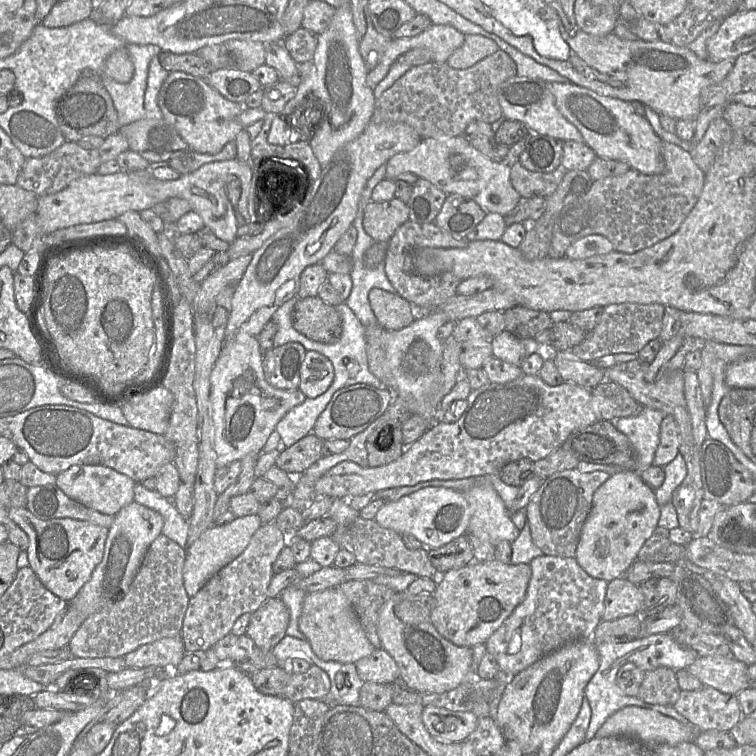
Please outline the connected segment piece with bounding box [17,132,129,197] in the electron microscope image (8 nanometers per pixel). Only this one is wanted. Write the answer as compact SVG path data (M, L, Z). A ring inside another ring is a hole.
M117 132L107 137L103 144L95 149L84 149L78 143L66 141L62 146L43 157L26 158L19 173L17 185L34 192L37 196L54 194L66 189L74 180L86 175L97 174L99 167L129 149L127 138Z

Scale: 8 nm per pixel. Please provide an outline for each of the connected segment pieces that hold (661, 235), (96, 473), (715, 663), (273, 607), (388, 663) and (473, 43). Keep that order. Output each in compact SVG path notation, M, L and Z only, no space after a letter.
M664 141L662 143L662 155L665 162L665 169L662 173L646 175L630 168L622 175L593 181L585 194L567 204L554 223L548 257L565 257L565 252L572 243L593 234L606 237L613 244L614 251L627 254L651 247L673 235L697 203L703 190L705 174L688 150L673 143Z
M73 465L56 475L56 485L70 498L105 515L115 516L122 508L134 502L136 482L127 475L103 465Z
M701 656L688 668L704 686L738 695L750 687L748 666L733 656Z
M268 598L251 614L246 635L263 651L272 651L286 635L289 620L289 609L281 598Z
M376 649L372 654L356 663L358 676L364 682L396 683L400 680L400 669L393 657L384 649Z
M467 34L463 44L448 58L447 64L455 69L467 69L499 50L497 43L478 34Z

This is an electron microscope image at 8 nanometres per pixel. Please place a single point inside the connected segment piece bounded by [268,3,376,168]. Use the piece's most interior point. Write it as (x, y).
(339, 105)

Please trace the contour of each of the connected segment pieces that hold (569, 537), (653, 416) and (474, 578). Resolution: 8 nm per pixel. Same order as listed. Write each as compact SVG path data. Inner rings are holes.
M578 469L557 472L531 497L525 513L534 544L545 555L575 558L582 527L590 514L593 495L611 475L604 471L582 473Z
M642 407L638 414L615 421L615 427L628 437L635 450L636 462L632 470L637 473L653 464L664 416L659 410Z
M494 558L452 569L438 578L431 621L438 633L456 646L485 644L524 600L532 569L530 564L503 563Z

